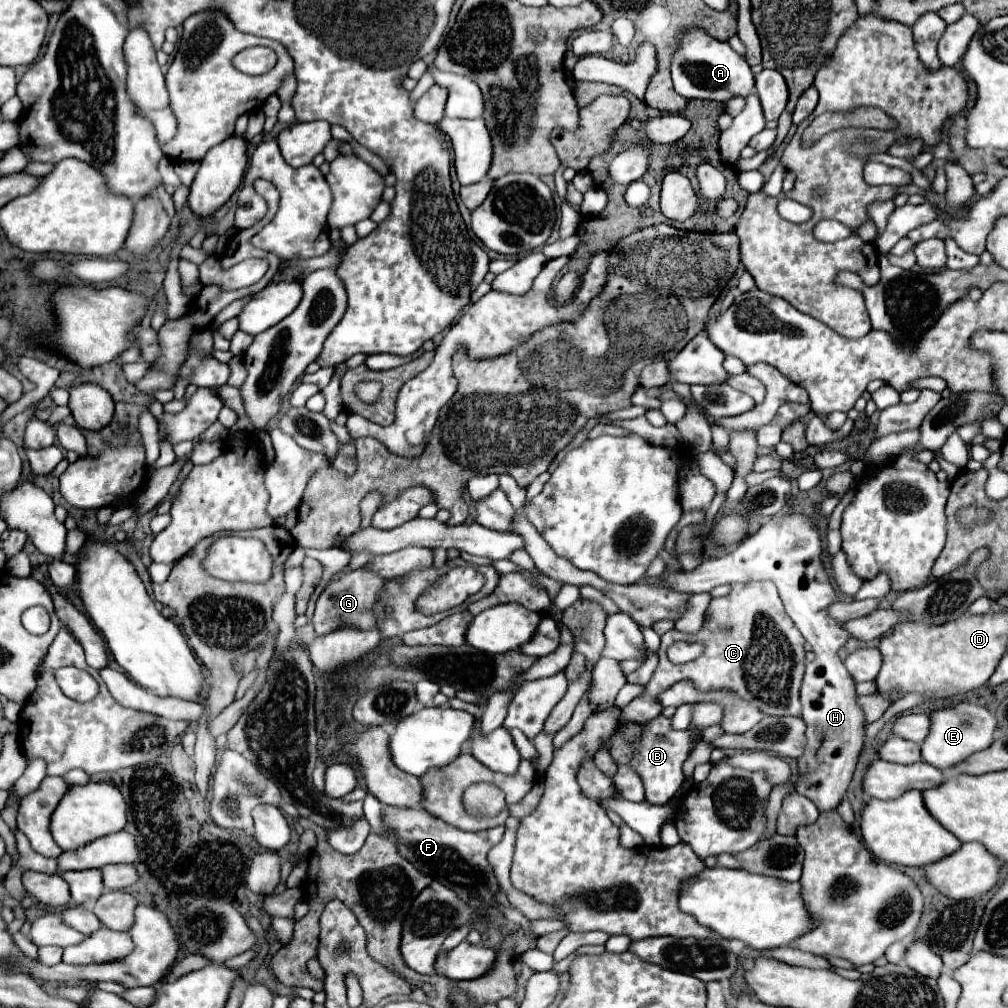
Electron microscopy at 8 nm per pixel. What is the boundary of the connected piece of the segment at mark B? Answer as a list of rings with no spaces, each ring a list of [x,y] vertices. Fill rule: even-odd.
[[[655,717],[649,723],[643,725],[645,731],[641,735],[641,743],[637,745],[637,755],[631,759],[631,767],[641,775],[645,785],[647,801],[651,803],[667,803],[673,799],[677,789],[683,783],[683,771],[681,765],[689,757],[689,753],[695,747],[695,733],[693,731],[673,731],[669,717]]]

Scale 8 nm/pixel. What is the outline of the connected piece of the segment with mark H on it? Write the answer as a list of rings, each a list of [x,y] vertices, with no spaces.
[[[793,511],[765,521],[733,551],[703,561],[693,571],[657,577],[657,583],[651,585],[687,593],[705,593],[717,585],[735,581],[745,583],[769,579],[777,585],[787,615],[793,619],[795,627],[803,633],[817,655],[815,661],[807,663],[805,679],[801,685],[801,717],[807,723],[807,743],[803,747],[803,755],[795,759],[799,767],[795,791],[809,797],[819,811],[831,811],[845,797],[859,753],[863,749],[865,729],[869,723],[865,721],[865,713],[857,703],[857,683],[837,655],[837,651],[849,641],[849,635],[841,621],[827,615],[827,607],[837,603],[837,591],[833,589],[829,575],[821,563],[821,553],[821,535],[815,521],[807,513]]]

